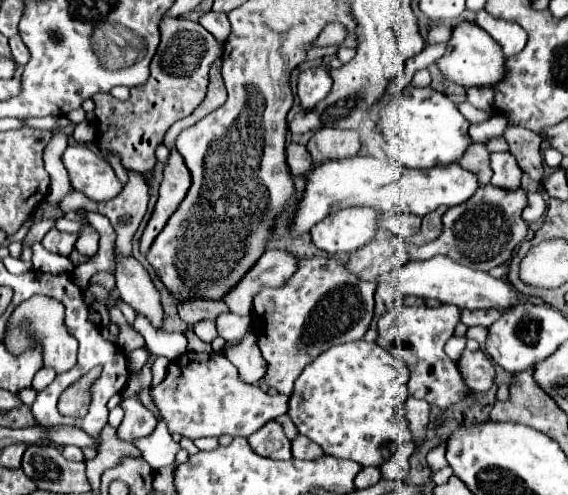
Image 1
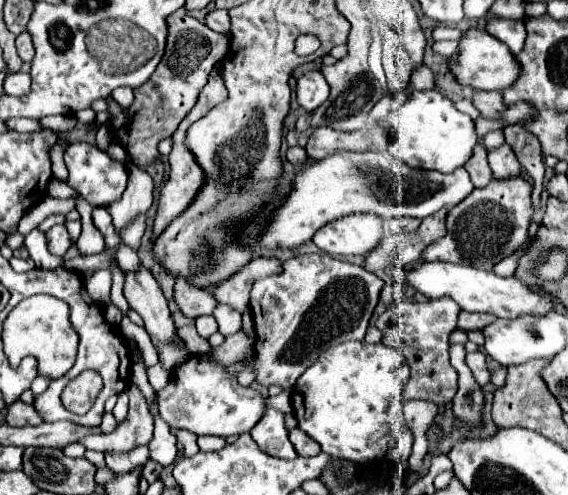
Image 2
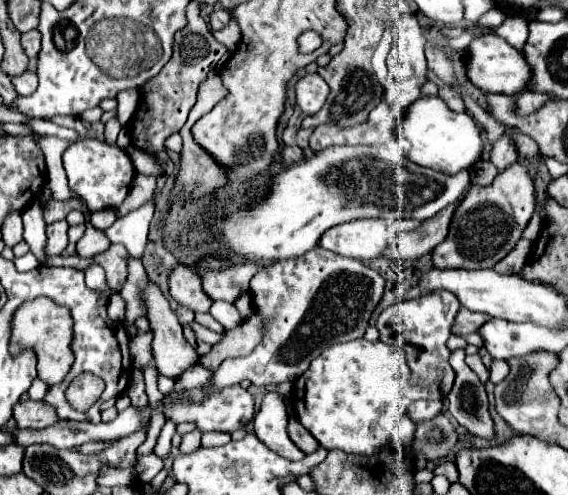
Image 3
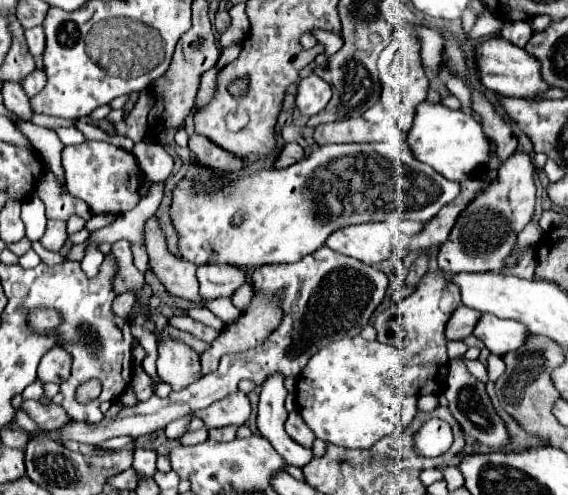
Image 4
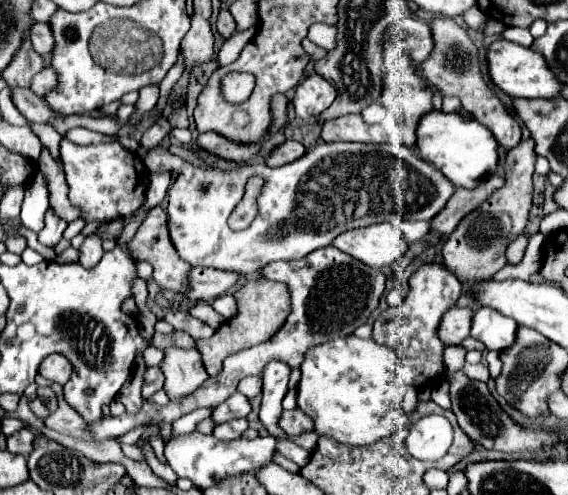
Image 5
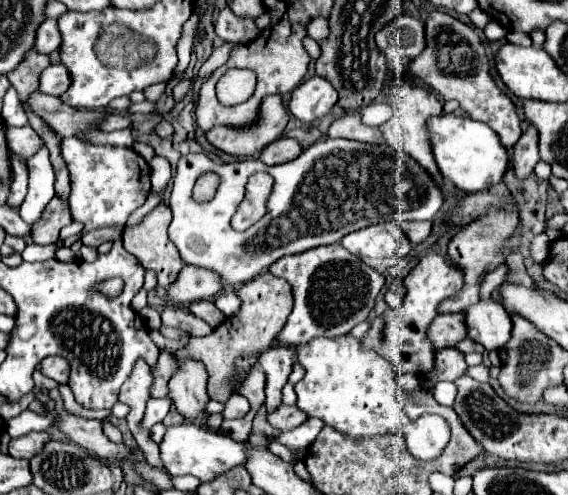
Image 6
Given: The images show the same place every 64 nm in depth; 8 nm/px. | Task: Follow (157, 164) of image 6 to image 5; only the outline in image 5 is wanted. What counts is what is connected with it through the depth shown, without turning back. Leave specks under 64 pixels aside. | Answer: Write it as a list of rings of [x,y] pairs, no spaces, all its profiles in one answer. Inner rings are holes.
[[[154,174],[154,176],[150,176],[146,196],[144,196],[144,202],[142,202],[142,210],[150,212],[154,206],[158,206],[164,200],[166,190],[170,188],[170,182],[172,182],[170,174]]]

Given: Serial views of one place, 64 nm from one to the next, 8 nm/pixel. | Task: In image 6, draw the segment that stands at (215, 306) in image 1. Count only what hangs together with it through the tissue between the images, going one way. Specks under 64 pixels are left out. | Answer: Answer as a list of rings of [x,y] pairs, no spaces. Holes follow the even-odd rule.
[[[158,204],[138,226],[134,228],[126,228],[124,234],[122,234],[122,240],[124,240],[124,248],[134,254],[138,258],[138,262],[144,266],[144,268],[152,268],[156,272],[156,278],[158,278],[158,284],[168,288],[168,284],[172,284],[176,278],[178,278],[178,272],[184,268],[182,264],[182,258],[178,256],[178,250],[174,248],[172,240],[168,238],[168,226],[170,226],[170,220],[172,220],[172,212],[166,204]]]

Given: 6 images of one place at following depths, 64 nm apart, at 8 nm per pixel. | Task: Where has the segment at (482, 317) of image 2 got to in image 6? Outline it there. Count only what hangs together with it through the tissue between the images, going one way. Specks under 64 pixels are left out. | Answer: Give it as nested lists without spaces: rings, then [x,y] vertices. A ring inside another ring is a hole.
[[[464,312],[456,314],[438,314],[428,328],[428,336],[436,348],[456,346],[466,338],[466,320]]]

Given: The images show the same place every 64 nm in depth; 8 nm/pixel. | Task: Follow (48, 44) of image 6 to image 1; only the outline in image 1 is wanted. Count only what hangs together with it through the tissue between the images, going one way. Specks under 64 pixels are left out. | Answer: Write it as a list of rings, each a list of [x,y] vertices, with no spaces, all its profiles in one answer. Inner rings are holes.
[[[12,36],[12,38],[8,40],[8,44],[10,44],[10,50],[12,50],[12,58],[14,58],[14,62],[18,64],[18,68],[22,68],[22,66],[30,60],[28,48],[22,44],[22,40],[18,40],[18,36]]]

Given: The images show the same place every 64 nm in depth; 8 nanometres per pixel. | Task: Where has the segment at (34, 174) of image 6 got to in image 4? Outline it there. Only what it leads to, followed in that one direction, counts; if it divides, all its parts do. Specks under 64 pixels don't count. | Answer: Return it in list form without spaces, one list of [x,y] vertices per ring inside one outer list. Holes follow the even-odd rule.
[[[32,194],[30,200],[22,202],[22,222],[26,226],[26,238],[30,242],[40,242],[46,228],[46,216],[44,204],[36,194]]]

